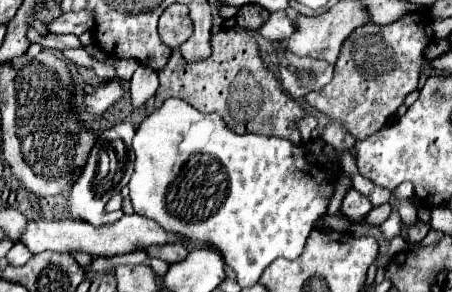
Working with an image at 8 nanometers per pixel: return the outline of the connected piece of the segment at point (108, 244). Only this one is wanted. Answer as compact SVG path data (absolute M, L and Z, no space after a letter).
M138 214L132 216L122 216L118 222L112 226L90 226L88 222L82 220L60 220L60 222L28 222L22 236L18 238L32 254L44 252L44 250L54 250L54 252L68 252L68 250L84 250L90 256L114 256L114 254L126 254L126 252L136 252L140 246L150 246L150 244L166 244L166 242L182 242L180 238L174 238L174 234L166 234L156 222L150 222L148 218L142 218Z

